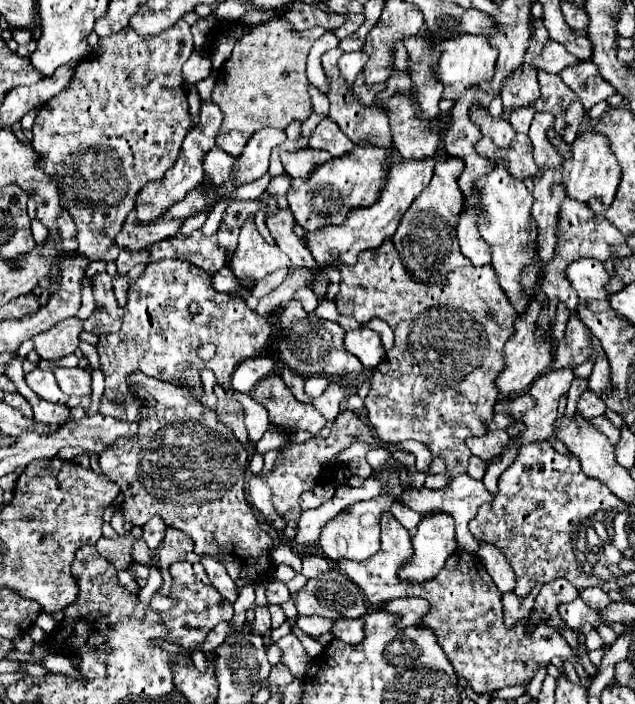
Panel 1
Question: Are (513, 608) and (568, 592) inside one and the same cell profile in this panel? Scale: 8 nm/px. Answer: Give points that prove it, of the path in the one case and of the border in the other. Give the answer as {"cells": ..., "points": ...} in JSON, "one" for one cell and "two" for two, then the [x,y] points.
{"cells":"two","points":[[530,617],[531,612],[534,608],[536,597],[540,592],[541,586]]}

